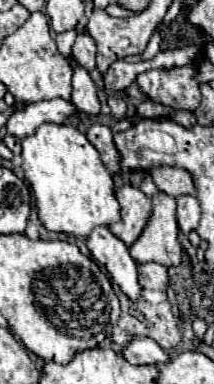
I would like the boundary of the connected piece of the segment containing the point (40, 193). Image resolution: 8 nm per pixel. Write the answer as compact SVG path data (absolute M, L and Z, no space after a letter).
M45 122L35 134L21 140L21 148L21 170L35 196L39 220L47 230L87 238L95 226L109 226L119 220L113 178L83 132L67 124Z

